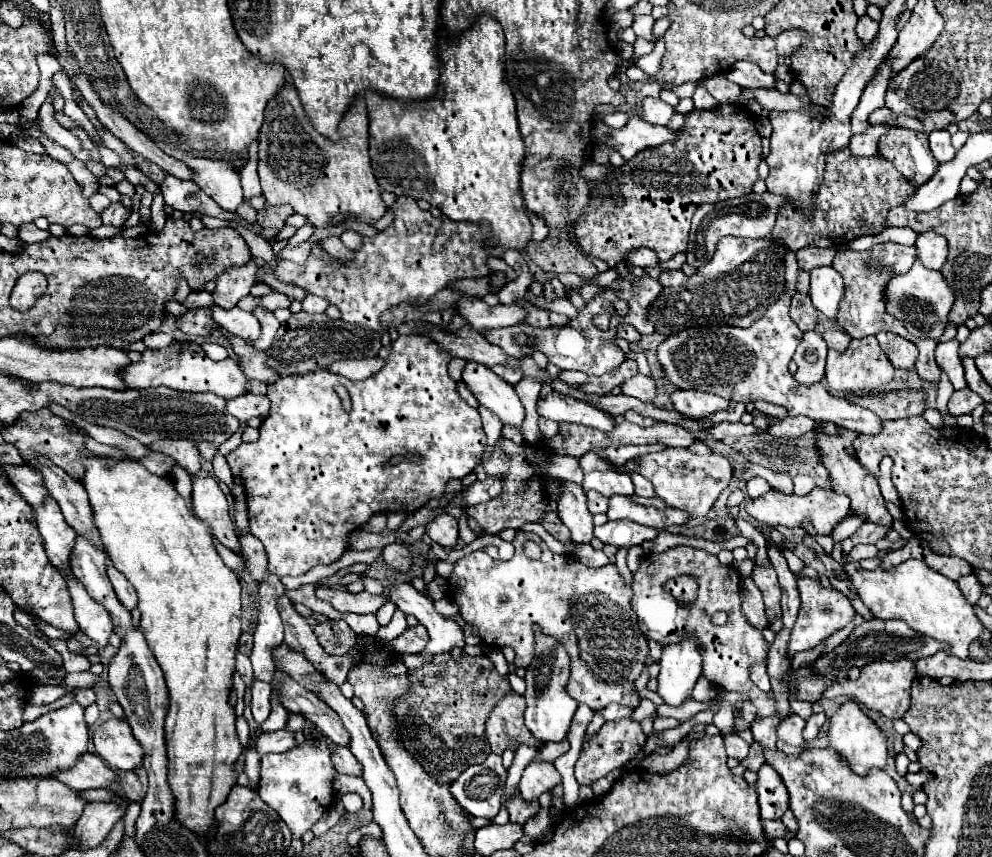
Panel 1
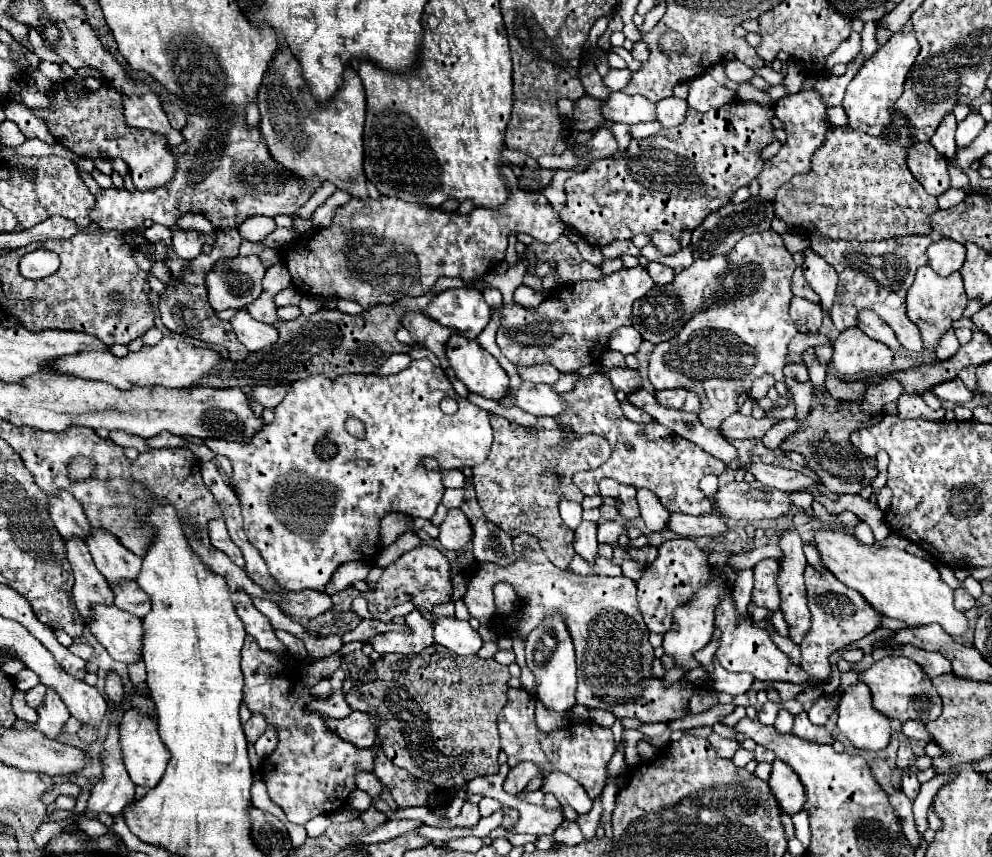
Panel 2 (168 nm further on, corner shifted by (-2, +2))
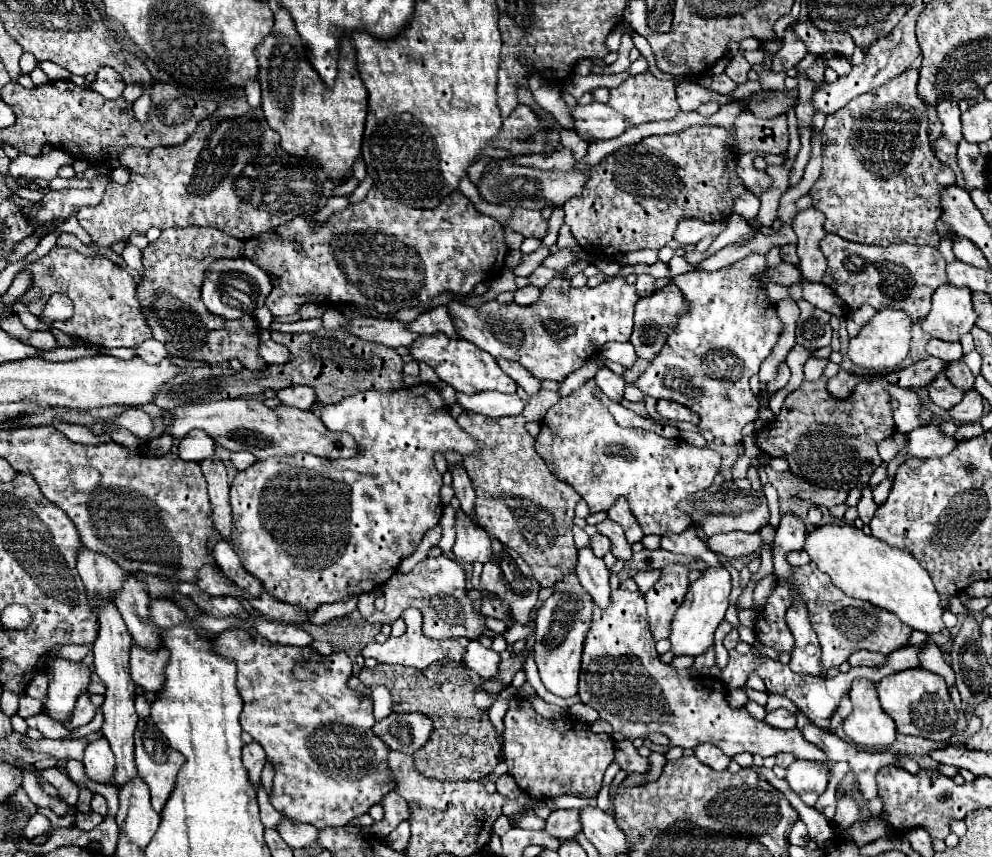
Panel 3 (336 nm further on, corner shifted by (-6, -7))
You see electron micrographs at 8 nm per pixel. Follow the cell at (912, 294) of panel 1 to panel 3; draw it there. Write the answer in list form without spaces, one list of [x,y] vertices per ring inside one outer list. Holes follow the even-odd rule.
[[[941,285],[931,297],[931,311],[921,321],[921,329],[931,337],[957,341],[971,331],[975,319],[969,289]]]

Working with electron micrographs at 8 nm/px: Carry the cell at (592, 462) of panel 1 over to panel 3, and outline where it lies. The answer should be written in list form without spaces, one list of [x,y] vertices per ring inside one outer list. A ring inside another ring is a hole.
[[[591,379],[571,395],[563,397],[557,405],[553,405],[547,415],[541,421],[541,433],[537,437],[537,453],[543,457],[543,461],[555,465],[555,475],[559,481],[569,483],[589,505],[591,513],[607,511],[609,505],[617,497],[625,497],[629,501],[629,507],[637,521],[641,523],[641,529],[645,535],[649,533],[683,533],[693,525],[691,517],[681,511],[677,505],[679,501],[691,497],[693,493],[707,489],[713,485],[713,479],[717,473],[721,473],[721,455],[709,447],[693,447],[683,439],[665,439],[651,431],[639,431],[639,429],[623,429],[617,425],[609,409],[601,403],[601,399],[595,395],[597,383]],[[593,461],[603,463],[605,471],[601,477],[591,477],[591,465]]]

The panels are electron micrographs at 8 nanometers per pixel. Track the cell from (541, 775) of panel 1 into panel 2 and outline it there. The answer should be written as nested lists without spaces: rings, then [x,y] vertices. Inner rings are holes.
[[[551,772],[545,778],[545,784],[541,788],[545,794],[551,792],[559,800],[561,806],[571,806],[577,814],[587,814],[591,812],[593,800],[587,796],[587,792],[571,778],[561,772]]]

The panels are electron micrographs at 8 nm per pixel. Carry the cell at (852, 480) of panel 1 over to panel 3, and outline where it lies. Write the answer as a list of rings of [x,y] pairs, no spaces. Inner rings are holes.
[[[817,379],[815,383],[803,381],[801,389],[787,395],[781,413],[777,421],[767,423],[765,429],[761,429],[755,437],[761,451],[765,451],[771,457],[783,457],[789,461],[791,471],[799,475],[801,479],[817,485],[817,487],[829,487],[829,489],[859,489],[863,491],[869,485],[869,479],[873,471],[883,463],[877,453],[875,437],[891,437],[895,433],[893,423],[893,409],[891,409],[891,395],[887,391],[889,381],[885,379],[871,379],[861,381],[857,389],[847,399],[835,399],[825,389],[825,379]]]

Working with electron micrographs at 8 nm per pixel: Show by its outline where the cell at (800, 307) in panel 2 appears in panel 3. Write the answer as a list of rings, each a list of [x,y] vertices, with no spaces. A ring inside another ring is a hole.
[[[805,299],[797,301],[797,305],[801,309],[801,315],[797,319],[797,343],[809,351],[819,349],[819,347],[829,347],[829,341],[831,341],[829,317],[831,317],[831,313],[813,307]]]

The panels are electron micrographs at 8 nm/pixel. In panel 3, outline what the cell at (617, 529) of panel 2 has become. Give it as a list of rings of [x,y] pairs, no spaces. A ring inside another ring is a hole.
[[[597,533],[591,537],[591,547],[593,547],[593,553],[597,557],[605,557],[611,551],[611,541],[609,541],[609,537]]]

